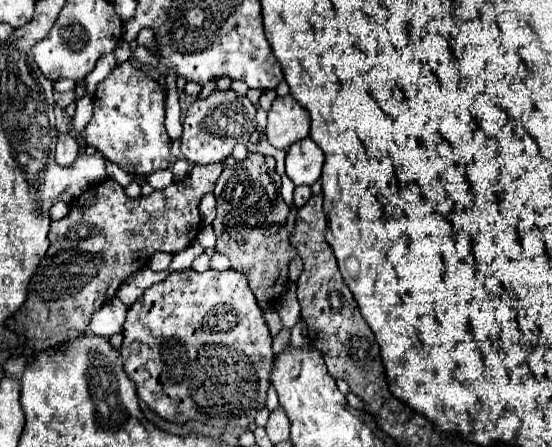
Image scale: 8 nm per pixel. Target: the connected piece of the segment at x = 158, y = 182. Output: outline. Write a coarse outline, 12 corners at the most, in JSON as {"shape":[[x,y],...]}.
{"shape":[[169,170],[151,172],[145,182],[155,190],[167,188],[173,182]]}

